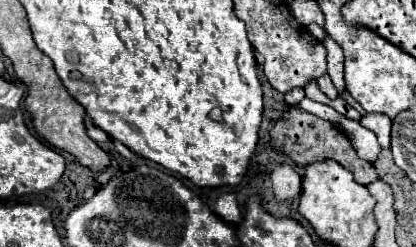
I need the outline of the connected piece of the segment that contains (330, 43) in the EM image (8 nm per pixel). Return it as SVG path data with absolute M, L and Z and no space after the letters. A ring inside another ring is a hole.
M327 35L325 39L325 47L327 47L327 73L335 85L335 89L339 91L339 95L345 93L345 81L343 81L343 51L341 47Z

